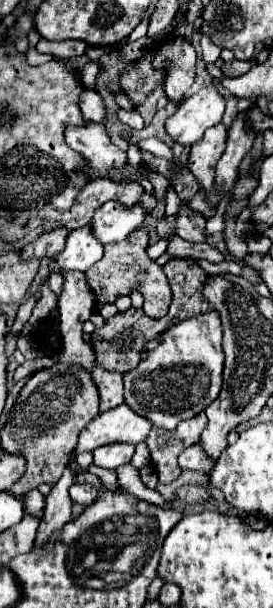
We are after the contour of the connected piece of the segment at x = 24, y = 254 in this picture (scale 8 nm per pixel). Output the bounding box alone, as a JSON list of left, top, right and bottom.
[21,226,69,260]

